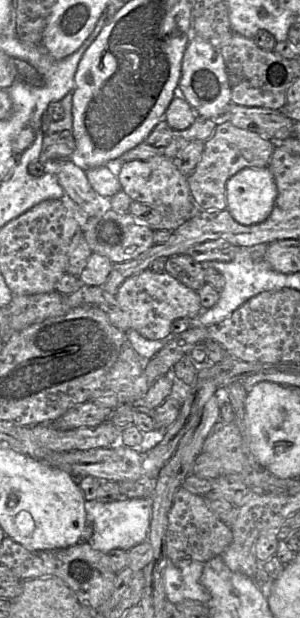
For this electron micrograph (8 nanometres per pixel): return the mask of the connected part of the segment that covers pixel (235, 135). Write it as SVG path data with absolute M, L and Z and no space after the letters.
M218 120L213 134L204 142L199 162L188 175L190 194L197 209L226 209L228 179L244 168L267 167L274 147L272 141L252 131L238 128L227 120Z

